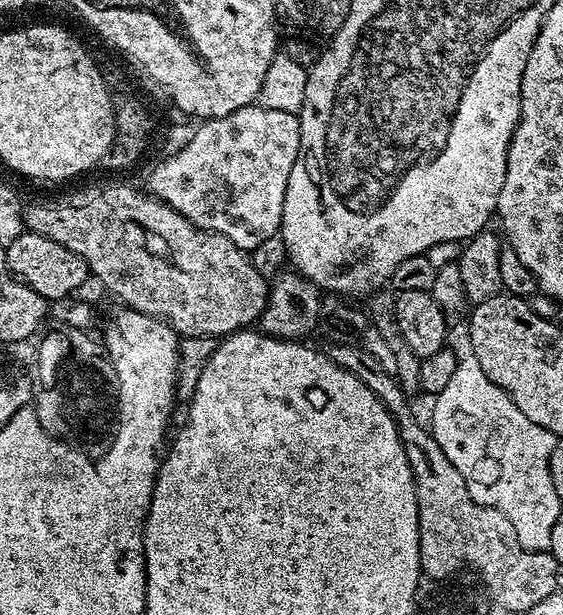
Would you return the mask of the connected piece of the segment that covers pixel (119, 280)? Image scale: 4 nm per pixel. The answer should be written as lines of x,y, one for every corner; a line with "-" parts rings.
110,183
107,187
86,187
83,191
75,193
71,199
50,199
47,203
34,203
25,208
25,230
35,231
44,237
48,237
52,241
60,241
60,245
64,245
68,249
72,249
72,253
76,253
85,261
89,274
94,275
119,299
119,304
125,305
127,308
139,311
140,313
148,313
157,319
164,319
170,324
170,328
177,331
179,336
190,337
225,337
234,334
235,331
241,331
249,328
251,325
257,324
258,319
262,316
262,312
266,309
268,302
268,279
265,279
260,272
254,268
254,263
247,252
241,251
236,245
232,245
232,241
228,241
228,237
218,235
214,231
205,231
196,226
192,221
188,221
180,213
176,213
176,209
172,209
166,203
154,198
153,195
145,190
137,191
134,187
129,187
126,183

